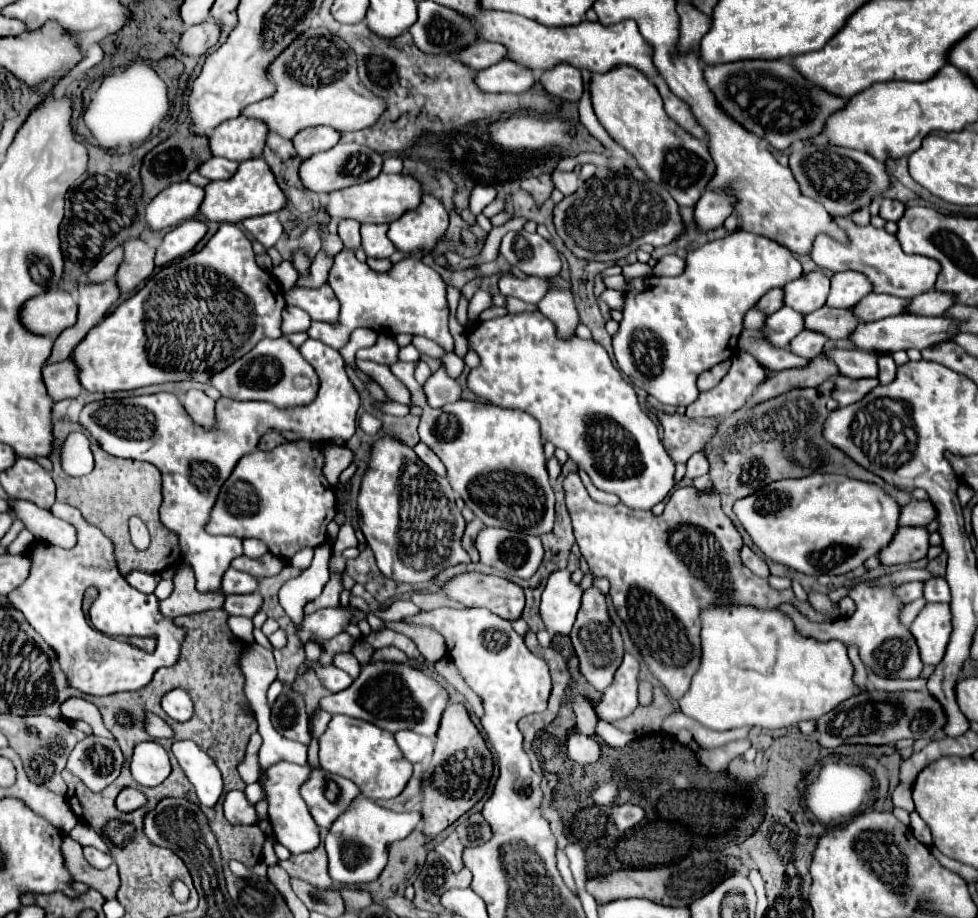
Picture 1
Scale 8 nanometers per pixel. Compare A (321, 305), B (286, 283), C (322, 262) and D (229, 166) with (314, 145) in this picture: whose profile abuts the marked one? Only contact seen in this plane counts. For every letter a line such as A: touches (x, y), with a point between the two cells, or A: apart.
A: apart
B: apart
C: apart
D: apart

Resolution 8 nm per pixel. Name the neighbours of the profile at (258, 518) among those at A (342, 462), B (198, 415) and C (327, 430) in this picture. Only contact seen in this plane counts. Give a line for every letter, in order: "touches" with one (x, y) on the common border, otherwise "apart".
A: touches (323, 468)
B: apart
C: touches (217, 498)

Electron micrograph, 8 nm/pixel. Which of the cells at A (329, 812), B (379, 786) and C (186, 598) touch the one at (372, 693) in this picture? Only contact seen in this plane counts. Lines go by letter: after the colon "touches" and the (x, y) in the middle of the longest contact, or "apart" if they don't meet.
A: apart
B: touches (365, 721)
C: apart

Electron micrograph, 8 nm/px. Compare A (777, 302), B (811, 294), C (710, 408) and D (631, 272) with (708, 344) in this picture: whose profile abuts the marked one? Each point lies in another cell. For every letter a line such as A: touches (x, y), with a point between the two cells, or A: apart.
A: touches (767, 292)
B: touches (793, 280)
C: touches (693, 401)
D: touches (634, 278)

